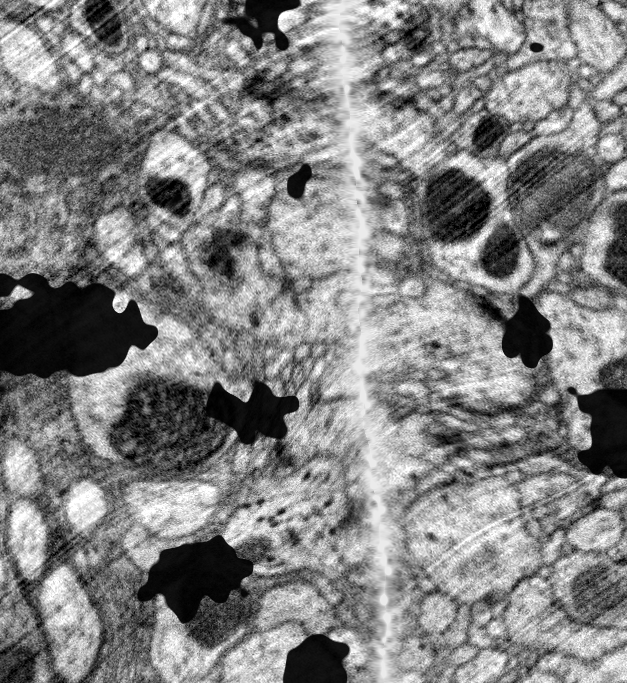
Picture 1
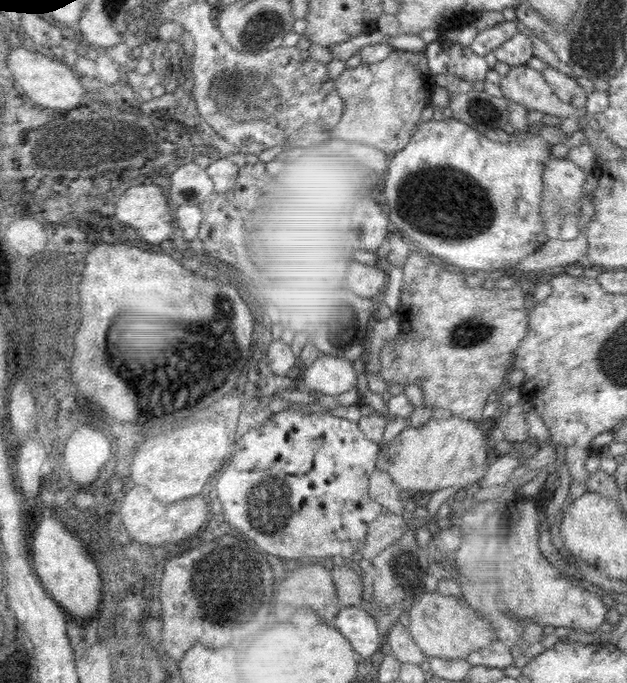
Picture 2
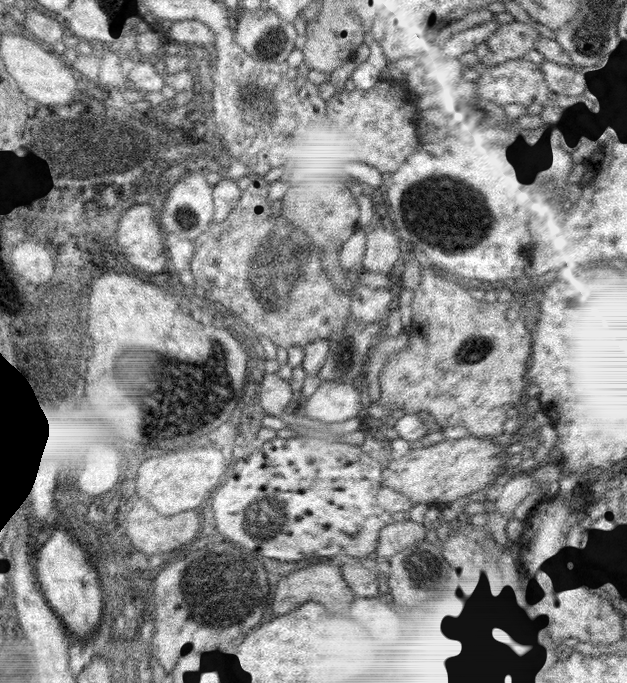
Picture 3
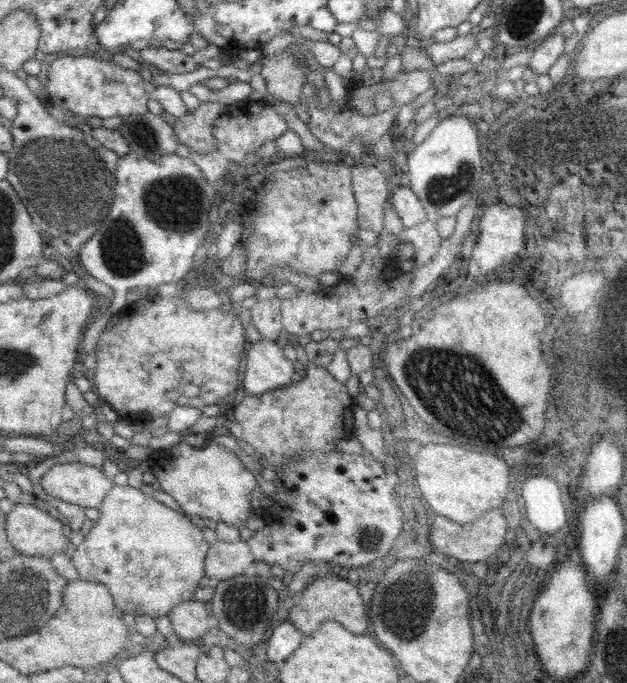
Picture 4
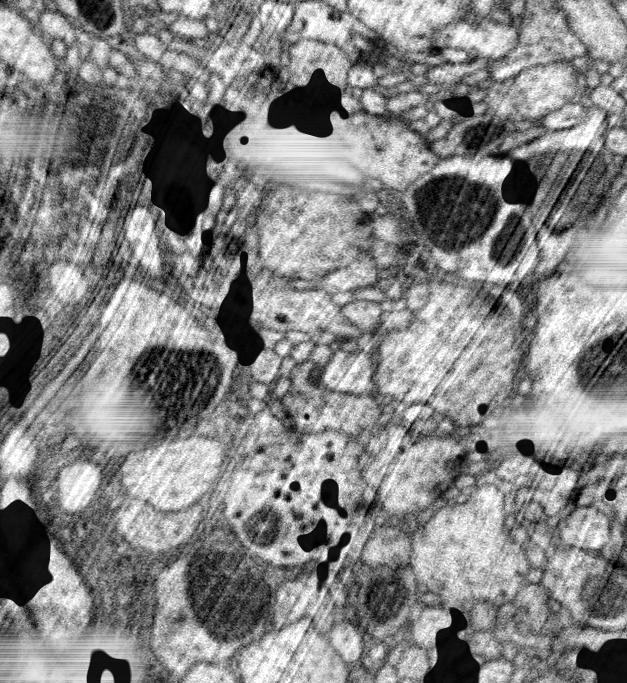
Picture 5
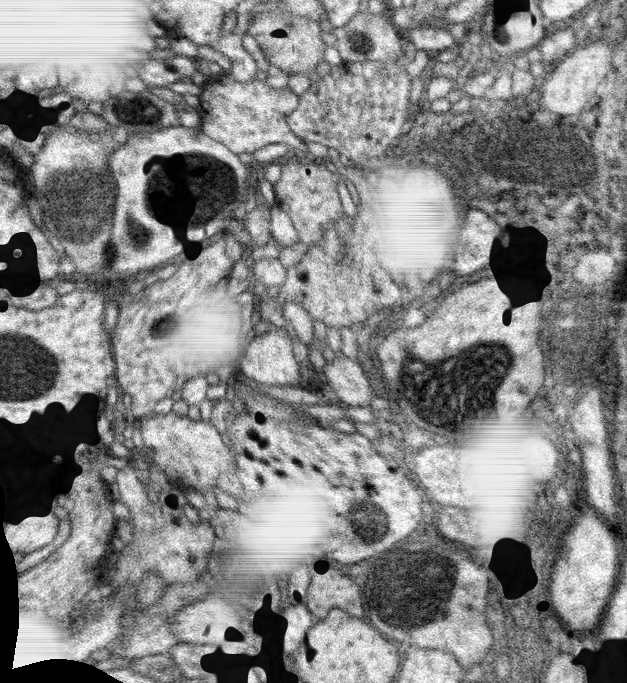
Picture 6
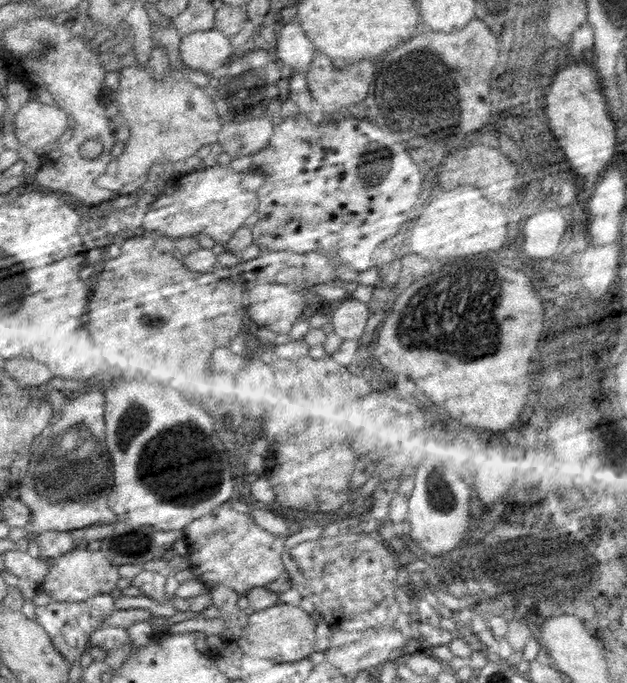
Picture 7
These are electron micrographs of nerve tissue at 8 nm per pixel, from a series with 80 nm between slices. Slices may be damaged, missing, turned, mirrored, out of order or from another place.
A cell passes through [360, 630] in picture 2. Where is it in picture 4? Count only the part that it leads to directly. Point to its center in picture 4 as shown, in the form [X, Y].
[284, 642]

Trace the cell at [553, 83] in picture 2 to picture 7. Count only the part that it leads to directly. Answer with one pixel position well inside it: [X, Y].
[21, 564]

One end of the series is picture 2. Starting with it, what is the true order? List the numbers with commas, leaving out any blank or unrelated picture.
2, 3, 6, 7, 5, 1, 4

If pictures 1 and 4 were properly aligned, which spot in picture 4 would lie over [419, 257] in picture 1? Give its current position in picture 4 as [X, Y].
[212, 260]

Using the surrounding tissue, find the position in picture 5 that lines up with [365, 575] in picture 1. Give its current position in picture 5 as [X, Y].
[362, 573]

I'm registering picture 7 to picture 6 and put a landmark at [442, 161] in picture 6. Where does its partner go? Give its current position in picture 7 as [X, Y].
[447, 550]

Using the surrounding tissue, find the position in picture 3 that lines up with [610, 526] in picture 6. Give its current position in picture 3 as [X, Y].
[39, 550]

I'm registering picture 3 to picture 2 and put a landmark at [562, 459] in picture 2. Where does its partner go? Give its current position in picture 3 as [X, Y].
[587, 476]

